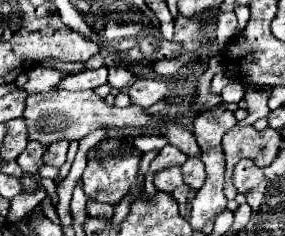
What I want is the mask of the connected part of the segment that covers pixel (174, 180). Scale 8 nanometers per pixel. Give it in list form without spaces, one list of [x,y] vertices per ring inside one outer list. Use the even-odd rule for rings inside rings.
[[[170,166],[170,168],[164,168],[160,172],[154,174],[154,186],[160,190],[160,192],[174,192],[176,188],[180,188],[184,182],[184,176],[180,172],[180,166]]]

